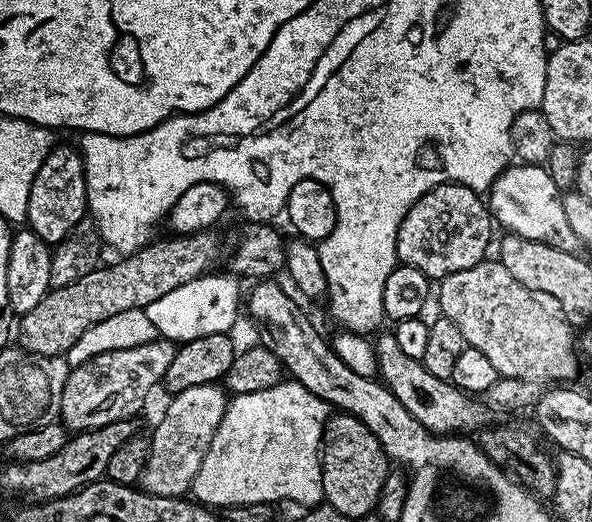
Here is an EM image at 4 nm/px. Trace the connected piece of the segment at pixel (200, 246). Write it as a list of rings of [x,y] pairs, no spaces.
[[[205,229],[199,233],[170,235],[167,241],[155,240],[129,254],[125,259],[118,259],[115,265],[103,264],[93,269],[84,279],[68,283],[68,287],[51,288],[50,292],[32,307],[32,311],[21,314],[16,325],[16,345],[25,353],[35,353],[41,357],[61,357],[69,351],[96,323],[120,315],[120,311],[147,309],[156,299],[164,299],[168,291],[176,291],[185,285],[194,285],[197,277],[205,275],[209,269],[223,264],[222,237],[214,229]]]

